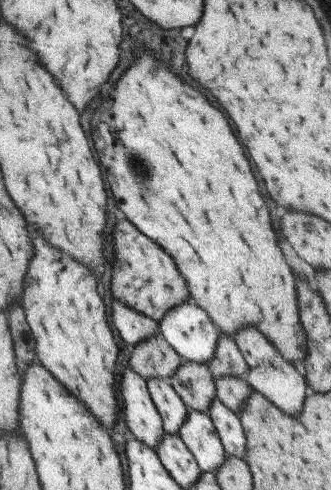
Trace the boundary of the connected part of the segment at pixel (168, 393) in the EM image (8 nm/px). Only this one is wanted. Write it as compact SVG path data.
M151 377L147 380L147 388L158 413L161 415L165 433L178 434L190 409L185 406L169 381Z

